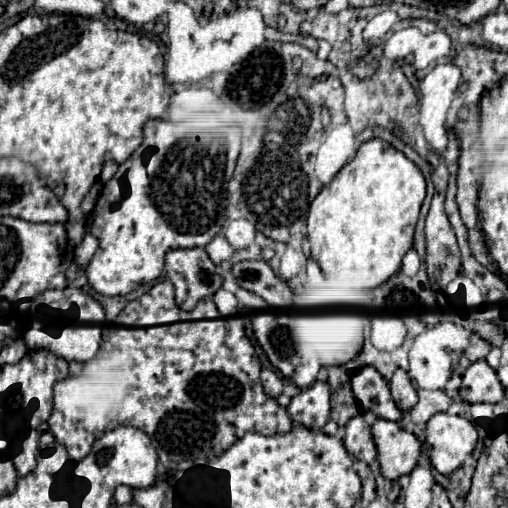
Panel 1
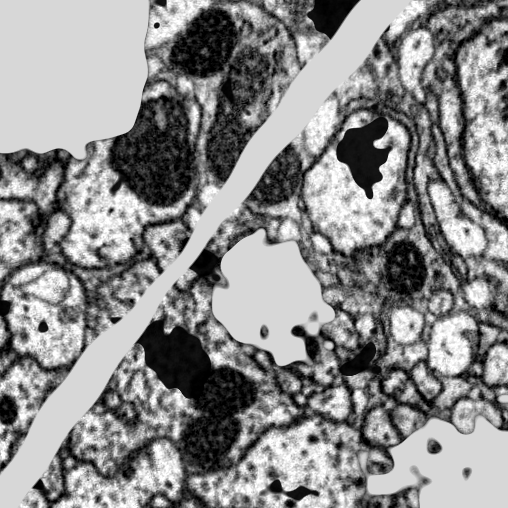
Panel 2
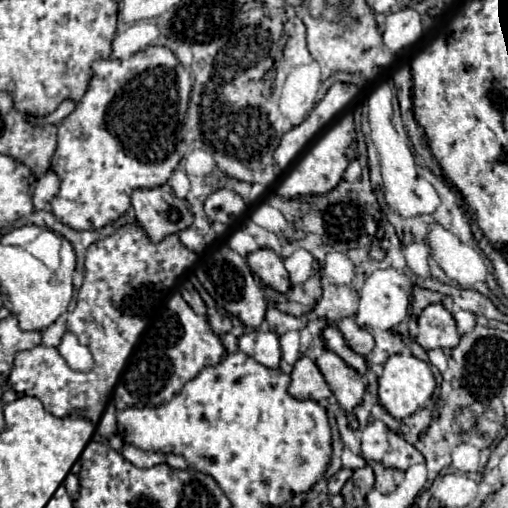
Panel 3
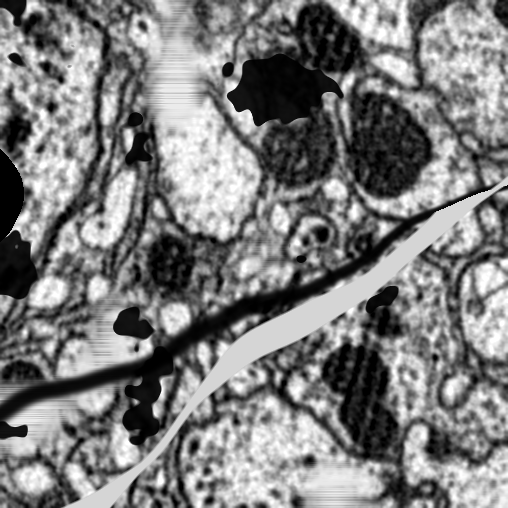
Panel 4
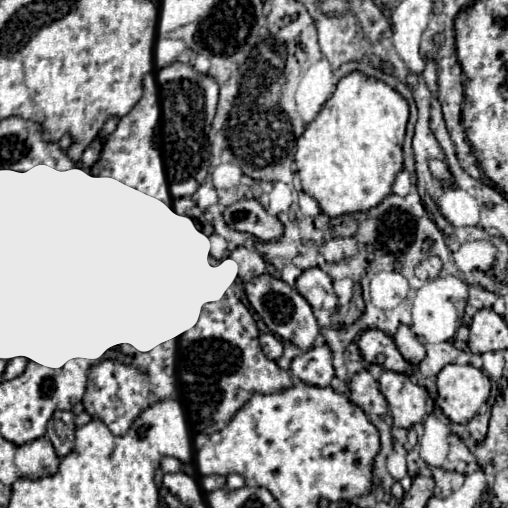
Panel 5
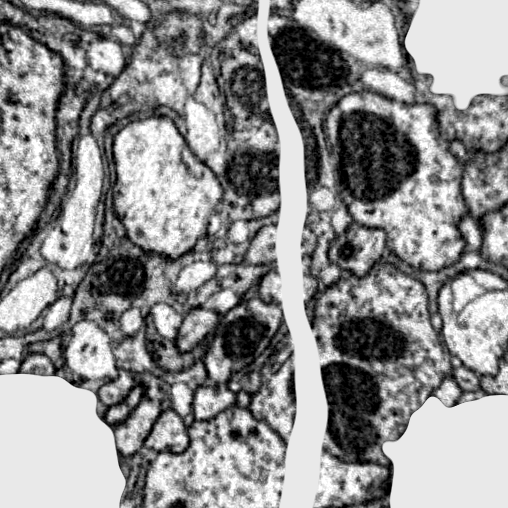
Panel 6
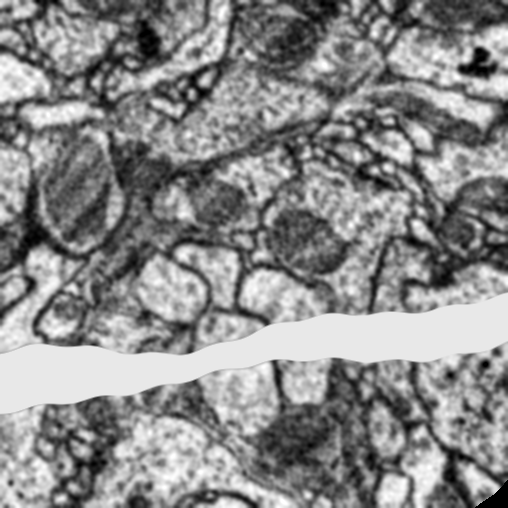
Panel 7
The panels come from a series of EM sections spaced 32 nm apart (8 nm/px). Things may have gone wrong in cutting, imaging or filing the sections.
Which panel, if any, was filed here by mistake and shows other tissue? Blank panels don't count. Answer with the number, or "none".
7

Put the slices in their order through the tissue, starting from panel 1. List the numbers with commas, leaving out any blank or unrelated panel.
1, 5, 2, 4, 3, 6

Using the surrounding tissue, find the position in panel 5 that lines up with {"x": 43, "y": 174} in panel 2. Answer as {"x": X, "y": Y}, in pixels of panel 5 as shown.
{"x": 79, "y": 152}

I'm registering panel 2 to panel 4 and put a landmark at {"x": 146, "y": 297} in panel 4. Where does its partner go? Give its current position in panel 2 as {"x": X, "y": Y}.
{"x": 431, "y": 305}

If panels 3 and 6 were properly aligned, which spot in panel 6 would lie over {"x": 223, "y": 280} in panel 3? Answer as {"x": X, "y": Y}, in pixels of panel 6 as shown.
{"x": 243, "y": 337}

